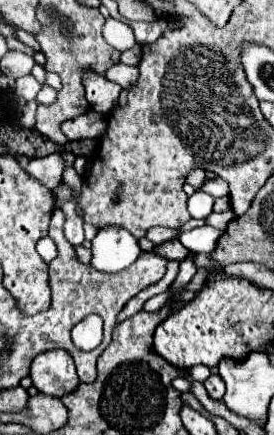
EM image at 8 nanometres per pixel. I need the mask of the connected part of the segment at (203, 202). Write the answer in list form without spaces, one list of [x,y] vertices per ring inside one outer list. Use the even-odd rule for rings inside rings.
[[[197,190],[197,192],[193,192],[193,194],[189,196],[189,200],[187,200],[187,208],[189,208],[191,216],[199,220],[199,218],[205,218],[205,216],[211,214],[213,202],[215,202],[215,198],[213,198],[211,194],[205,194],[205,192]]]

